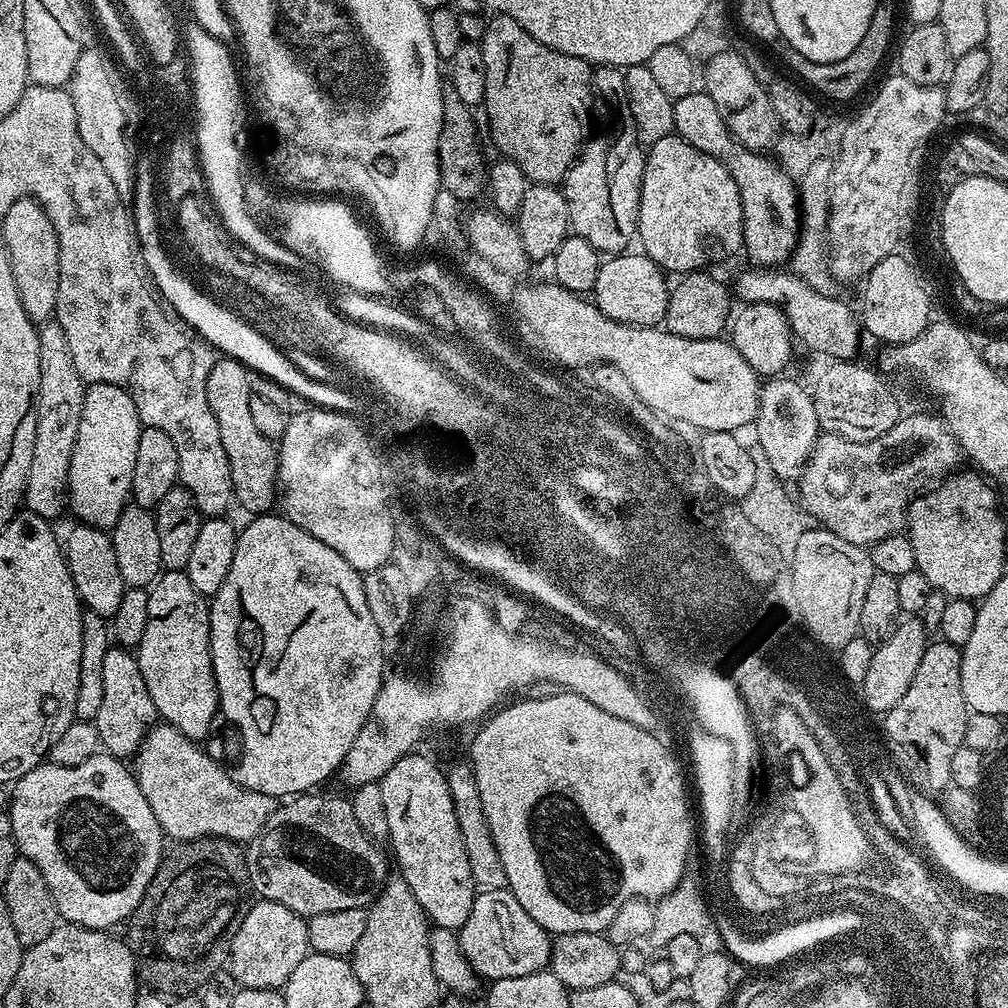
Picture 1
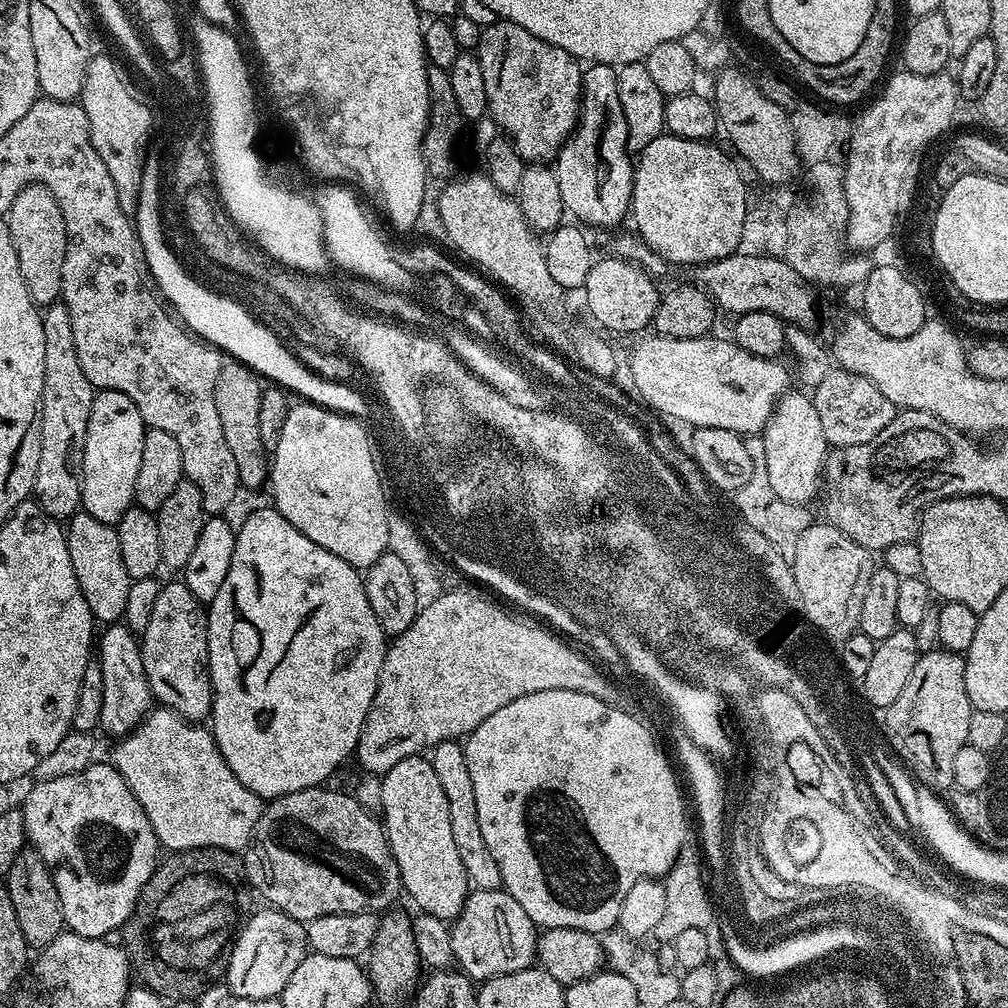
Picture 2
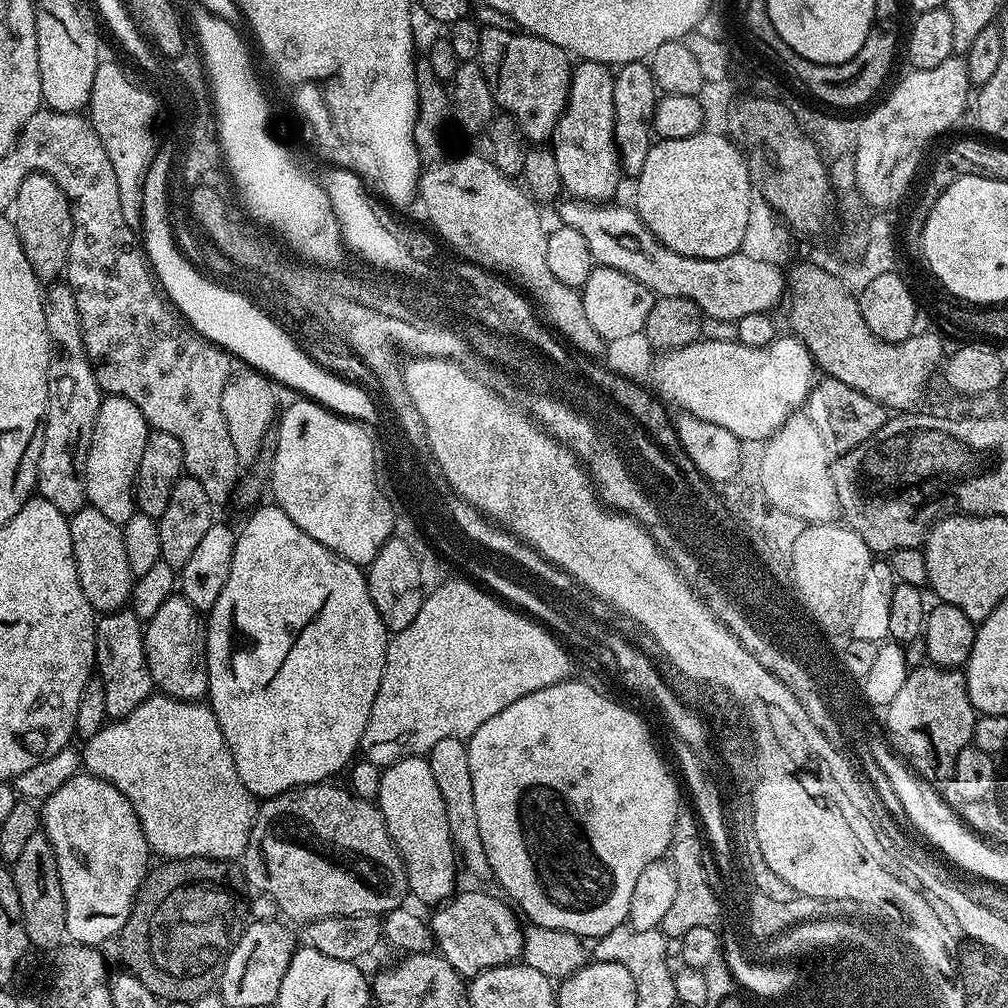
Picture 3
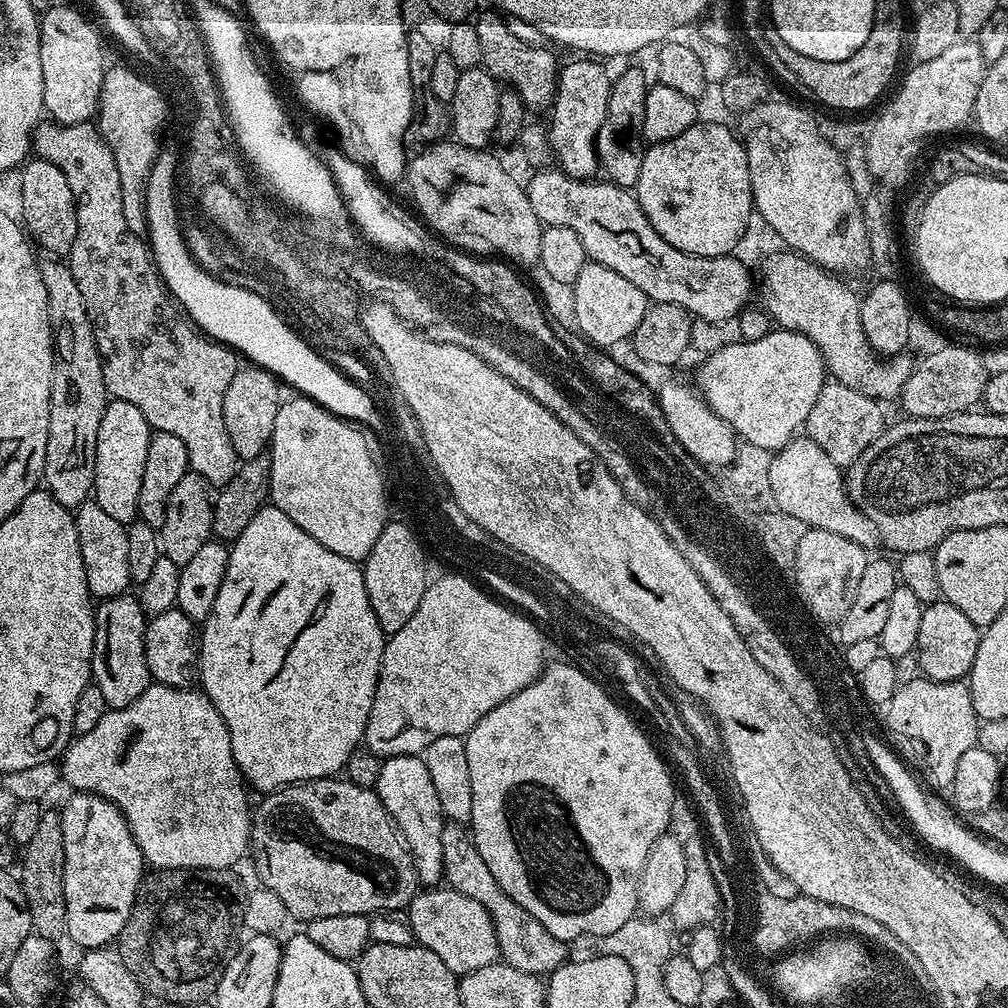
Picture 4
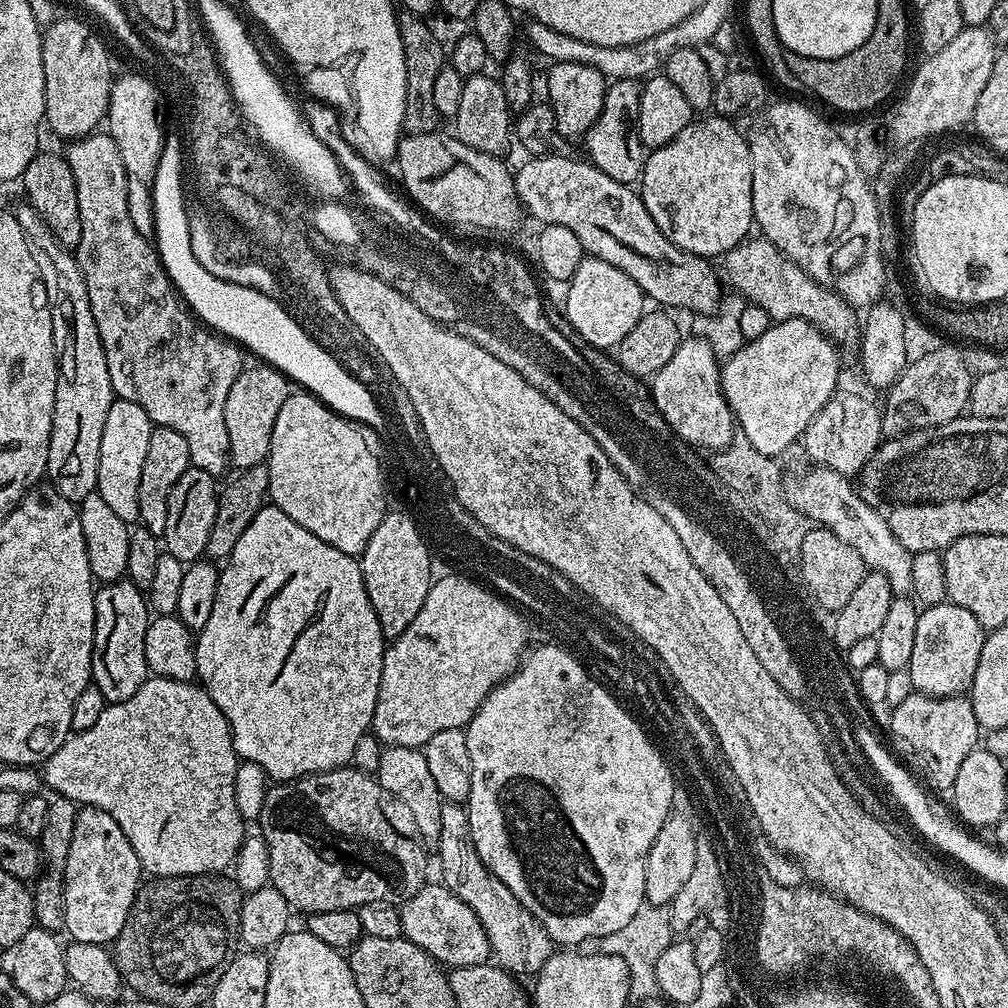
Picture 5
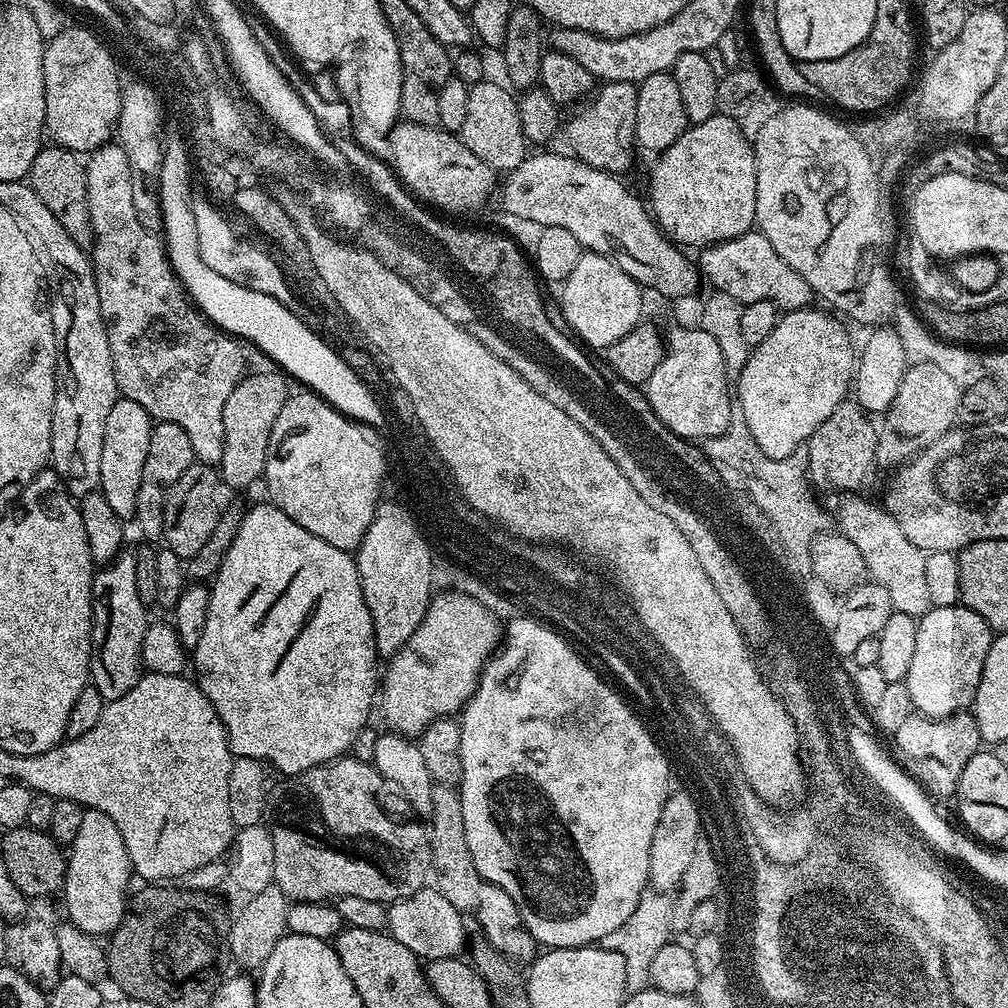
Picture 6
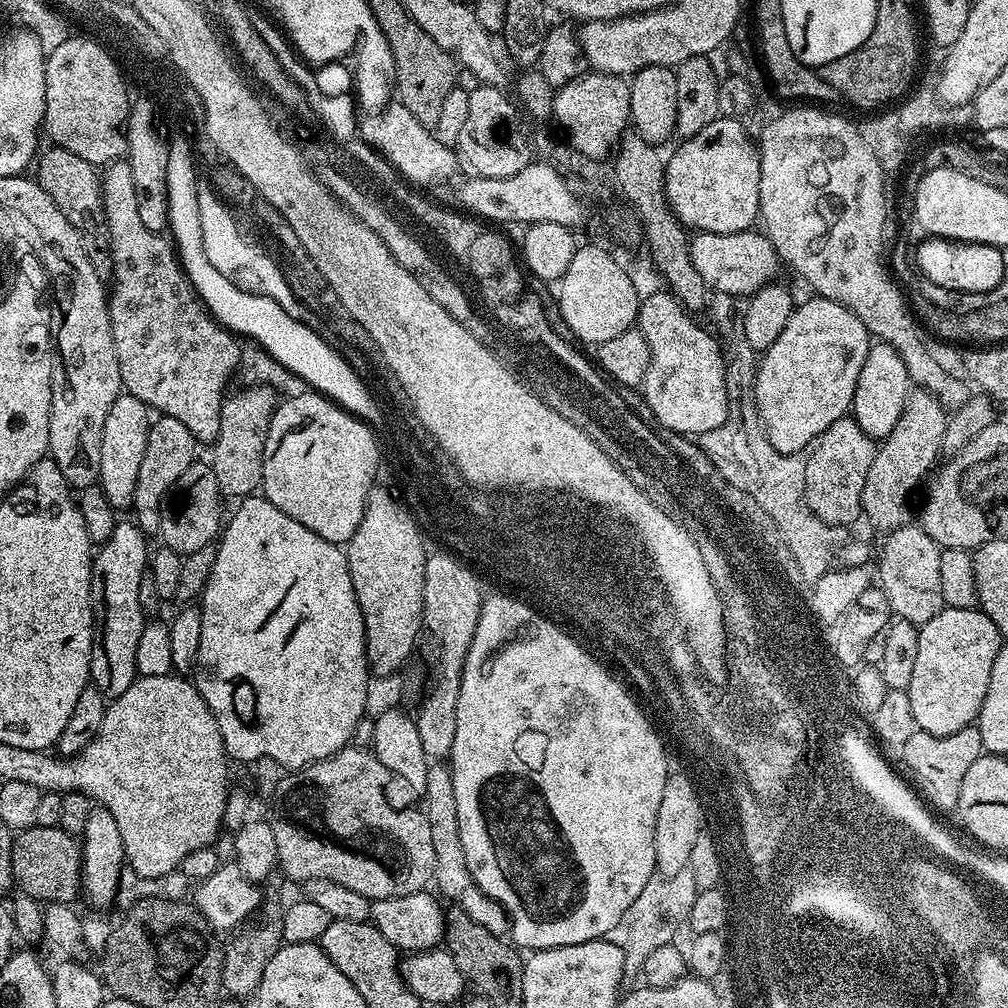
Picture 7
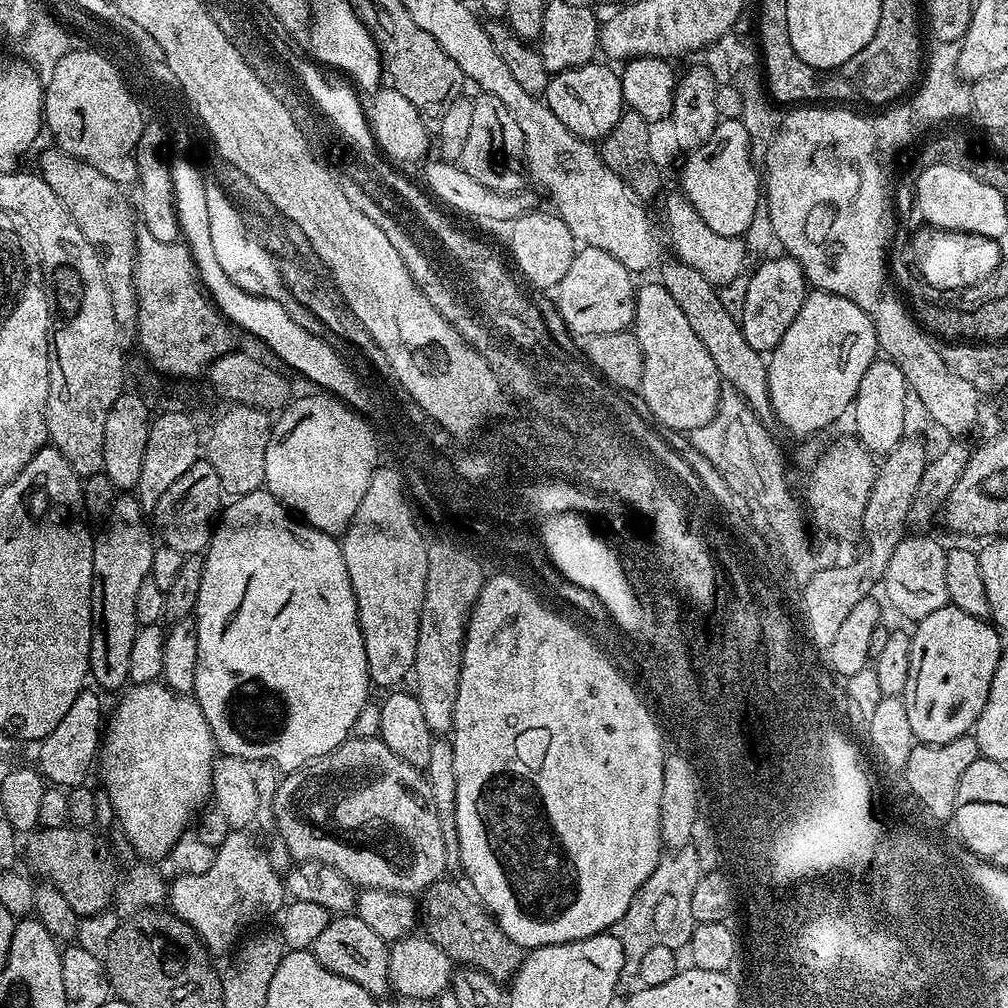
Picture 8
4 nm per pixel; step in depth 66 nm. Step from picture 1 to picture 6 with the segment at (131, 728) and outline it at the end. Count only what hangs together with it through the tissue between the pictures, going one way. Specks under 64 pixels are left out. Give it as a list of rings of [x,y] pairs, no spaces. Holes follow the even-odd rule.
[[[128,550],[121,551],[103,565],[92,578],[92,666],[90,669],[90,682],[102,694],[107,702],[122,698],[126,690],[130,690],[138,683],[142,675],[142,642],[146,638],[146,630],[150,623],[149,609],[138,598],[138,586],[134,586],[138,579],[135,572],[135,555]]]

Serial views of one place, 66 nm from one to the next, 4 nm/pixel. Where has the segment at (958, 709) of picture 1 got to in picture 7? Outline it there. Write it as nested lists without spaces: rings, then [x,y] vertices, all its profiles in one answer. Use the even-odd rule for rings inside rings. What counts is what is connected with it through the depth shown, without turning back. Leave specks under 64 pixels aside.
[[[969,726],[945,736],[913,730],[910,738],[906,738],[902,746],[904,764],[916,779],[915,787],[933,809],[941,808],[949,813],[955,809],[958,794],[962,790],[962,778],[966,778],[966,770],[970,770],[970,766],[974,766],[974,762],[978,762],[978,758],[984,752],[981,733],[979,727]]]

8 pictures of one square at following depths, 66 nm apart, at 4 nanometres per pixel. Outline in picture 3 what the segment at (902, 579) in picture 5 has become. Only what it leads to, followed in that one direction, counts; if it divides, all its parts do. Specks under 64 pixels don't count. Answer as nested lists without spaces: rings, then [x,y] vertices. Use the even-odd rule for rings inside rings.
[[[800,410],[793,412],[790,418],[786,418],[783,426],[775,434],[768,437],[763,448],[764,457],[760,460],[758,477],[765,491],[765,498],[775,511],[790,514],[805,525],[831,524],[840,516],[840,503],[832,477],[833,461],[828,460],[830,445],[824,441],[822,434],[818,434],[818,426],[814,426],[814,422],[810,422],[807,414]]]

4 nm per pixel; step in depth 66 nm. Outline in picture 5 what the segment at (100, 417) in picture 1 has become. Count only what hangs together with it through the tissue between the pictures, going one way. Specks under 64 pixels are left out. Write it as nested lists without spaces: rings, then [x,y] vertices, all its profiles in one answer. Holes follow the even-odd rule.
[[[113,399],[102,426],[102,446],[98,454],[98,478],[96,491],[129,526],[140,519],[138,510],[138,482],[142,482],[142,465],[146,462],[146,449],[154,425],[152,419],[138,406],[138,402]]]

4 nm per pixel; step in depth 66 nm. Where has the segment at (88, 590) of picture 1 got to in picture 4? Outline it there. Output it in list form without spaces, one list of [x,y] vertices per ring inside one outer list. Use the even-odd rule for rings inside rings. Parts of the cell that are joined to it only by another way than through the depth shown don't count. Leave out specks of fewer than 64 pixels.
[[[95,502],[81,504],[75,509],[74,515],[78,530],[78,546],[82,550],[82,566],[86,566],[86,582],[90,594],[97,601],[125,595],[133,583],[130,578],[126,525],[106,514],[106,510],[102,510],[102,506],[98,506]]]

